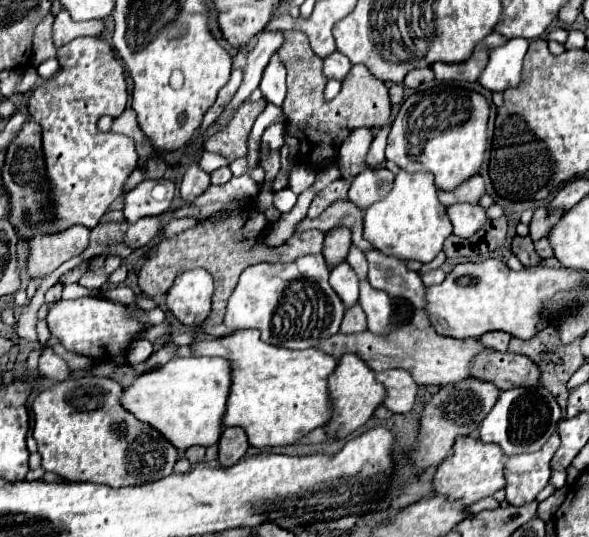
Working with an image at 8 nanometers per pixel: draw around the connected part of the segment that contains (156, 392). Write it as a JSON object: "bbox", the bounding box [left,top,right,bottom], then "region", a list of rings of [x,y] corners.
{"bbox":[120,358,230,450],"region":[[[174,358],[158,370],[138,376],[120,396],[120,404],[150,424],[178,450],[212,446],[220,440],[222,414],[230,392],[230,362],[224,358]]]}

